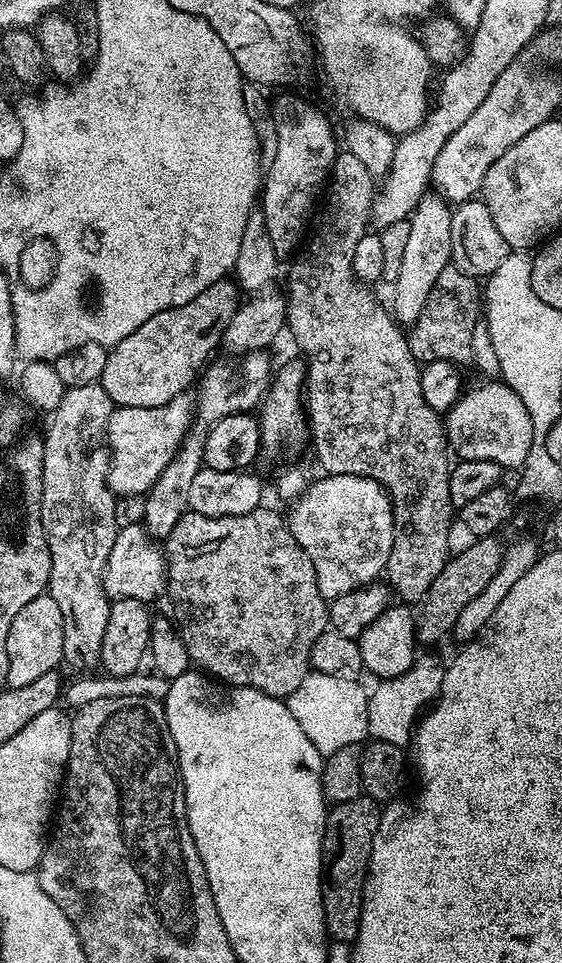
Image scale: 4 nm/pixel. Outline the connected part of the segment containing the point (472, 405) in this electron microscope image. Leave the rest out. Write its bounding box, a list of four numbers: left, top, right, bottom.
[446,382,532,469]

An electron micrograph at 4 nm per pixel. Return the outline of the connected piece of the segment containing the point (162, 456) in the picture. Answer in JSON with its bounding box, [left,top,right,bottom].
[106,394,194,497]

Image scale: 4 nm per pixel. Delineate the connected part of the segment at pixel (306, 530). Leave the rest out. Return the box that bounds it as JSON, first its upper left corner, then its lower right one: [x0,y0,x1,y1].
[286,474,394,602]

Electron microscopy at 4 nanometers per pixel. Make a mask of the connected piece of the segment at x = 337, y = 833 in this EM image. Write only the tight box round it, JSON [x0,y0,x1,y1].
[320,794,381,945]

